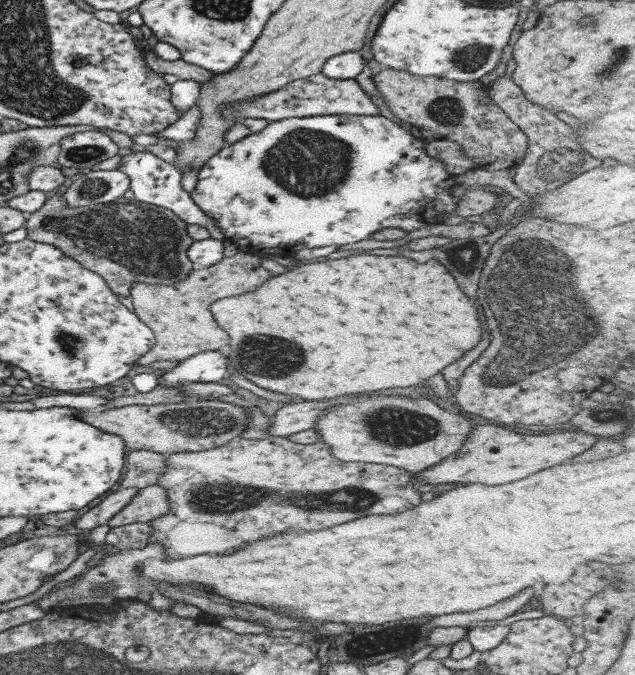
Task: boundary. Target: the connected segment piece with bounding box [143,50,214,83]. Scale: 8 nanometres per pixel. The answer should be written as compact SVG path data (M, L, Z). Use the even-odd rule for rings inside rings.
M152 50L144 52L143 56L147 68L150 68L153 72L177 76L179 81L189 79L207 83L214 78L212 72L183 62L181 59L171 61L159 59Z

